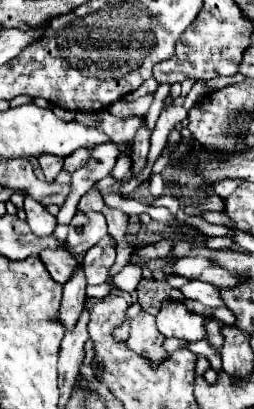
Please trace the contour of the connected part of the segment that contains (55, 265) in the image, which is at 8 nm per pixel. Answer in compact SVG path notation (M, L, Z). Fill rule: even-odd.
M44 250L38 256L46 266L46 270L50 272L50 276L60 284L64 284L66 276L70 276L78 266L78 260L70 256L66 250Z

